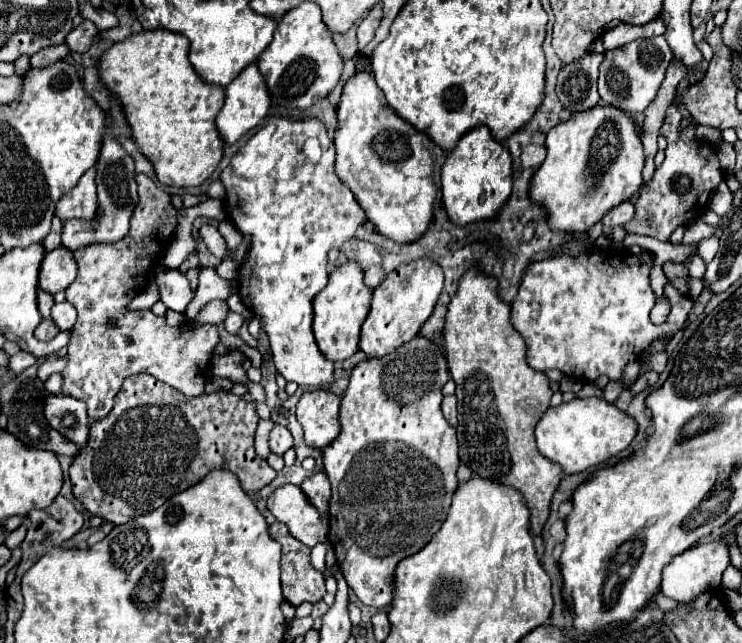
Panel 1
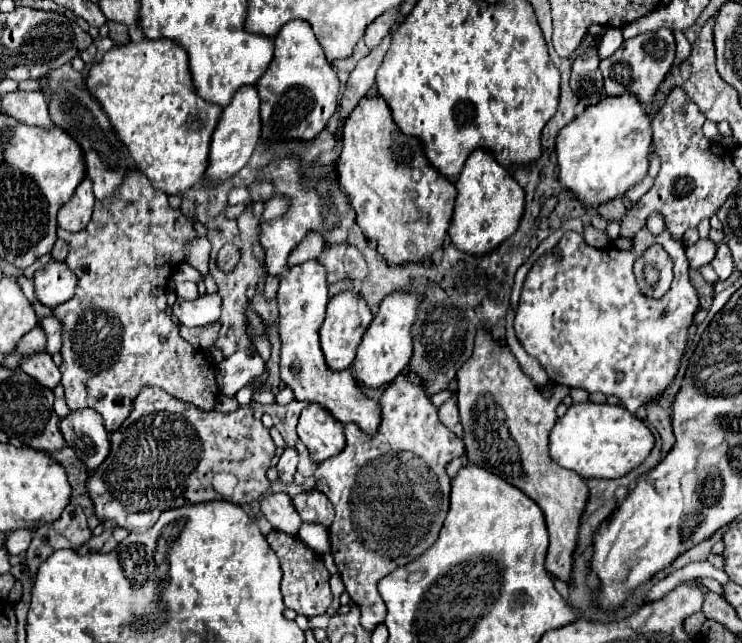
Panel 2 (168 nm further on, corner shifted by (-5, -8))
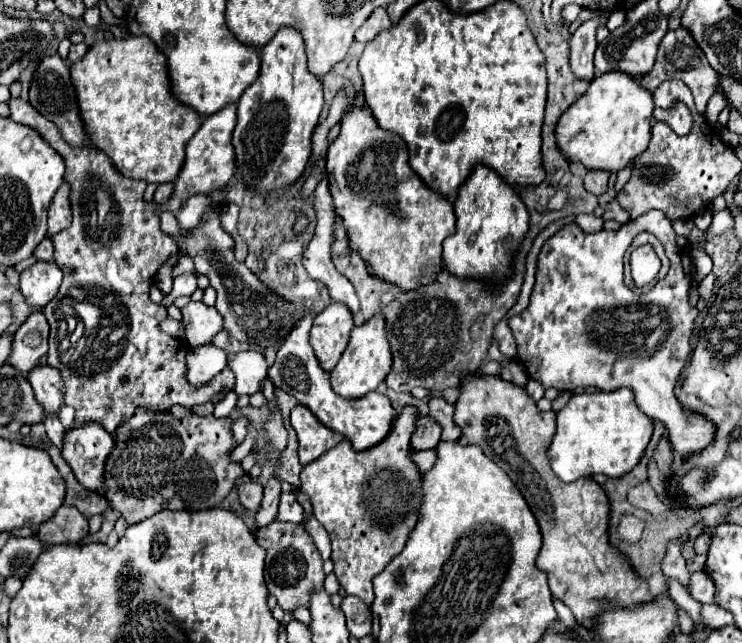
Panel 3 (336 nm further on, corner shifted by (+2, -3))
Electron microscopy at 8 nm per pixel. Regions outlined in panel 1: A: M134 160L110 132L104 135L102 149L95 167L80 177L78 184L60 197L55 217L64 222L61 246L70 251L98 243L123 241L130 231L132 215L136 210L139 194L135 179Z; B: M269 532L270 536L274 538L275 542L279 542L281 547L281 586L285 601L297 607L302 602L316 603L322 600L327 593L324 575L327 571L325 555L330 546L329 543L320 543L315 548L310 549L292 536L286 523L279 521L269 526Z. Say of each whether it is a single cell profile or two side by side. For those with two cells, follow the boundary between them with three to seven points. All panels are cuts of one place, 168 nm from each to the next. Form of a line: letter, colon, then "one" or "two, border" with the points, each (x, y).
A: two, border (95, 166), (96, 218), (91, 222), (79, 218), (67, 219), (64, 222)
B: two, border (311, 549), (311, 565), (324, 574)

